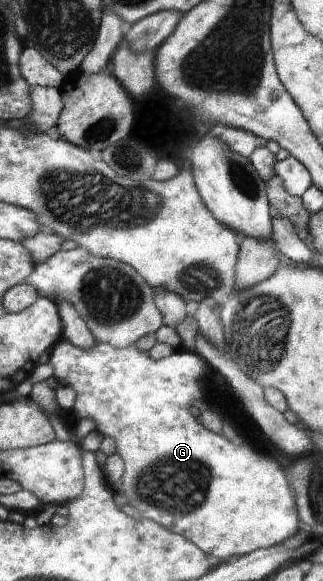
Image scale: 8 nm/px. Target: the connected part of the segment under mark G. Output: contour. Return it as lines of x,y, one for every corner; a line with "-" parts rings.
61,340
59,345
55,344
50,351
49,365
54,371
54,377
59,381
60,385
71,387
77,391
75,406
70,410
73,411
79,421
84,417
91,417
95,422
96,428
100,434
113,437
117,441
117,453
121,455
121,459
125,461
125,473
123,481
119,484
119,494
127,498
128,504
137,509
141,518
152,519
158,521
161,525
170,529
170,532
177,532
187,540
192,541
196,546
201,545
201,548
216,564
226,562
231,557
241,557
247,555
255,549
263,549
263,547
271,547
274,544
279,544
291,536
299,532
298,509
295,509
295,501
291,497
291,487
283,475
283,467
279,465
279,461
275,461
271,455
267,453
257,453
253,451
250,444
241,440
230,441
222,433
213,433
205,426
199,425
193,417
193,413
189,411
189,405
193,399
203,401
207,400
203,397
203,390
199,383
203,382
204,378
209,377
210,369
205,362
205,359
199,355
197,351
187,351
183,349
175,349
173,353
162,358
153,358
148,351
139,350
136,344
128,345
124,348
114,348
107,342
97,342
92,348
75,347
69,340

